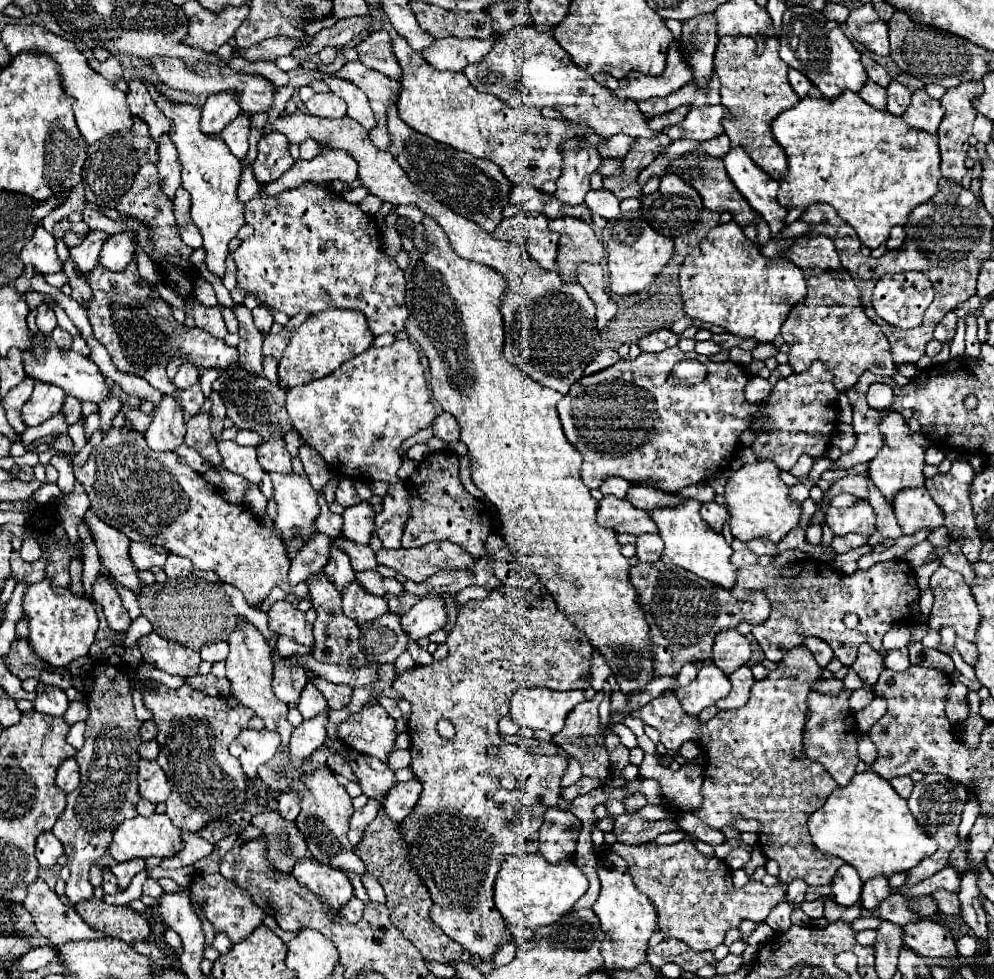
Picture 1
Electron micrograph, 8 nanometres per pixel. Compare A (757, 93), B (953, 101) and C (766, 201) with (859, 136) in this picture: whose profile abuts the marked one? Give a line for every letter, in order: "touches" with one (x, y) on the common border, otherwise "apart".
A: touches (778, 143)
B: touches (940, 155)
C: touches (777, 198)

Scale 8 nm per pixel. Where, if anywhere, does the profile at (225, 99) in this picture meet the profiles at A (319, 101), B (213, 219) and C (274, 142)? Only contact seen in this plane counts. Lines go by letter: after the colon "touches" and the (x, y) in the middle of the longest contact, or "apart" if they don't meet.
A: apart
B: touches (200, 125)
C: apart

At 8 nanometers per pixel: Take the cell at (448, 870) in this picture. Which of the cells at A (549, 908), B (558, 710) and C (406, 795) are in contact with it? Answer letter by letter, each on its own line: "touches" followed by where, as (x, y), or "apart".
A: touches (495, 880)
B: touches (542, 686)
C: touches (417, 800)

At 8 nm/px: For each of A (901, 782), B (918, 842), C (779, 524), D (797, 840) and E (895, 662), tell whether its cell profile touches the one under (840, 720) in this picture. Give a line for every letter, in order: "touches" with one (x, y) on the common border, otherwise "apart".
A: apart
B: touches (849, 781)
C: apart
D: touches (804, 725)
E: apart

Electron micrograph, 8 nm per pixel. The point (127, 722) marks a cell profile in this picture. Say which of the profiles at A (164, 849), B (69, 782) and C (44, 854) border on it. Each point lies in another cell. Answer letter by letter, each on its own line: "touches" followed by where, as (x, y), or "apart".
A: touches (116, 829)
B: touches (79, 774)
C: touches (59, 841)

